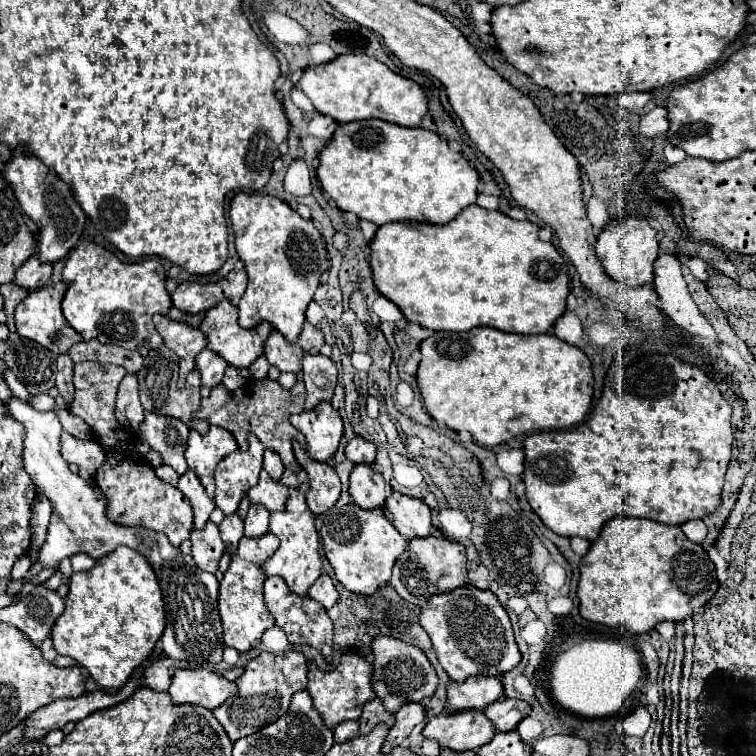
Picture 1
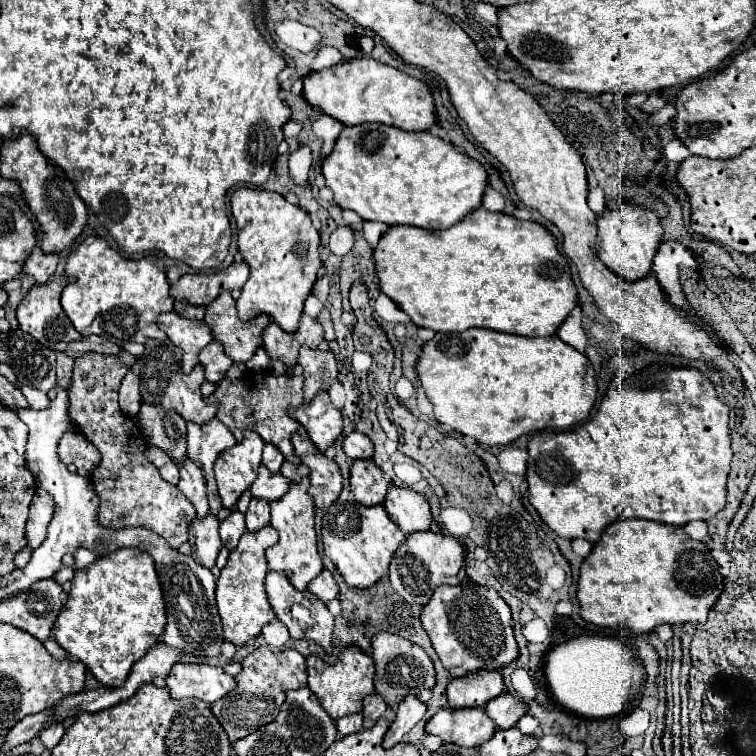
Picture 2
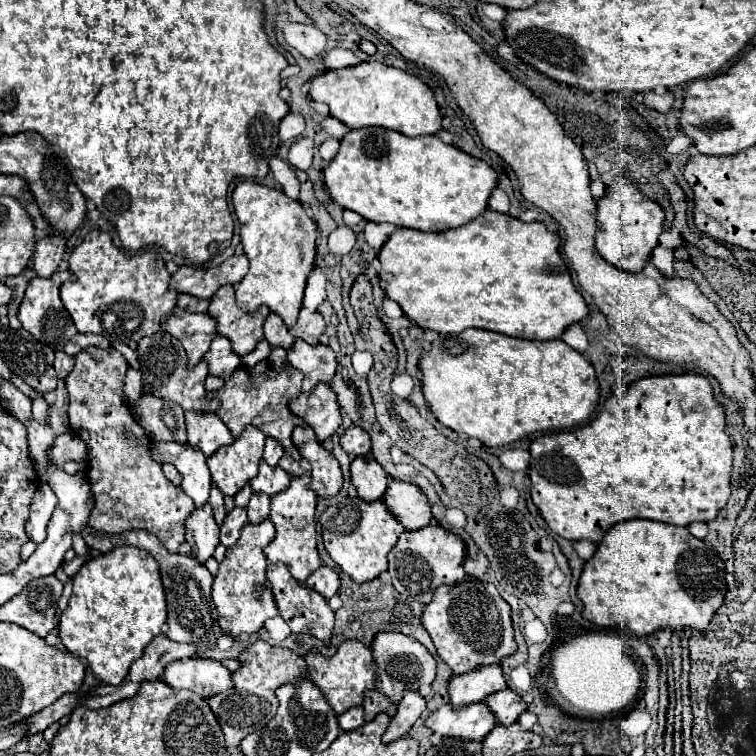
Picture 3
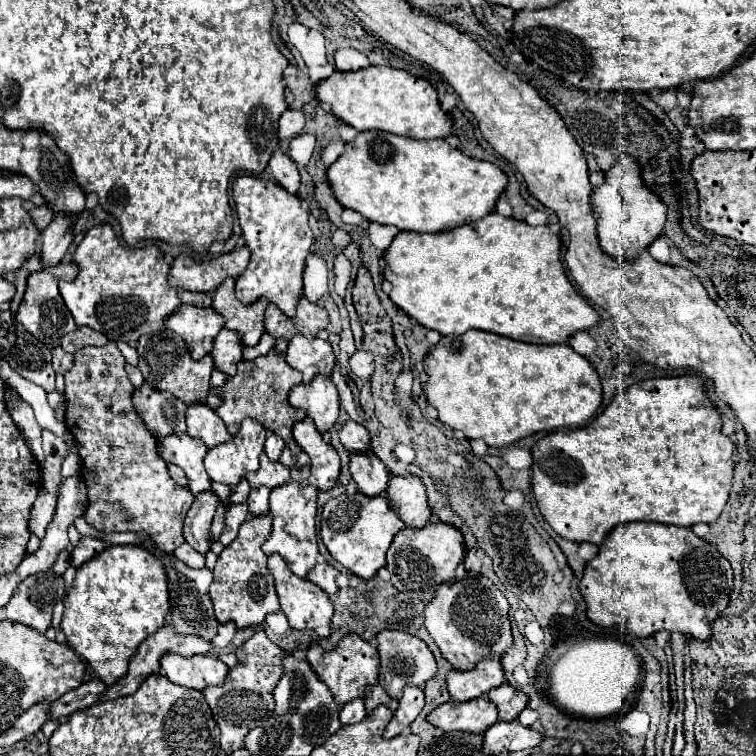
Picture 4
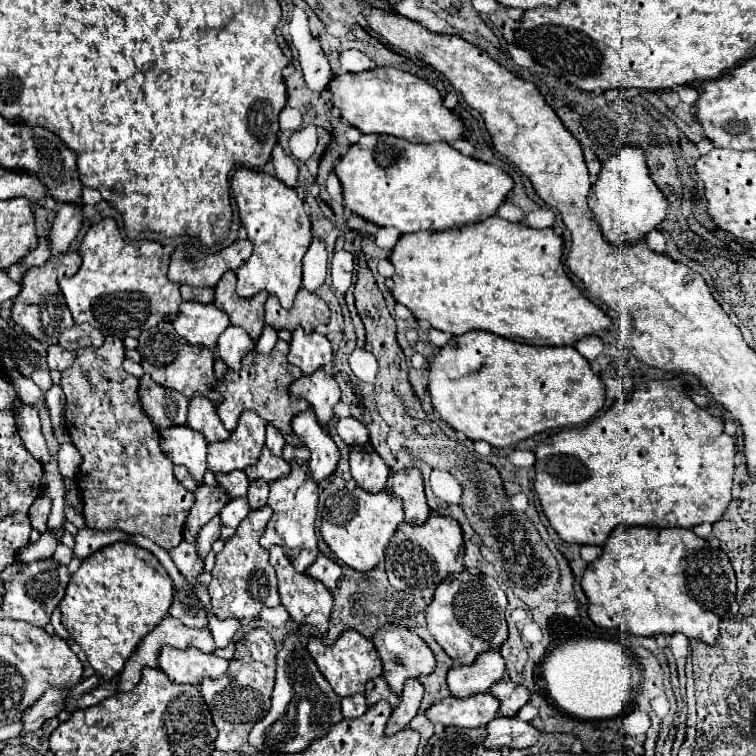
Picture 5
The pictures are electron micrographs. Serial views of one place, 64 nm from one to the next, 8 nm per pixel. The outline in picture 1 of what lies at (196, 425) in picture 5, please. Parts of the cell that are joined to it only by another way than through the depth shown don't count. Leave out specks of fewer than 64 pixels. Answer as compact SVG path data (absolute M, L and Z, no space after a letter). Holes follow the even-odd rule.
M210 426L210 432L200 434L196 430L190 430L188 436L188 448L186 448L186 460L188 468L194 470L206 490L206 494L214 496L214 468L216 464L234 452L238 448L234 436L226 428Z

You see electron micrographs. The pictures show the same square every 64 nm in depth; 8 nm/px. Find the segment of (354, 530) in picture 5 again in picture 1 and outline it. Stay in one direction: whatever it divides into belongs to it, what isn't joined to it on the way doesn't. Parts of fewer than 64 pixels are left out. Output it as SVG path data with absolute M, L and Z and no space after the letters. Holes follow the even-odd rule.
M356 504L332 508L324 514L324 526L320 530L324 554L330 560L336 578L356 594L374 594L378 586L386 584L392 574L396 558L406 550L408 540L390 524L382 508L364 510Z

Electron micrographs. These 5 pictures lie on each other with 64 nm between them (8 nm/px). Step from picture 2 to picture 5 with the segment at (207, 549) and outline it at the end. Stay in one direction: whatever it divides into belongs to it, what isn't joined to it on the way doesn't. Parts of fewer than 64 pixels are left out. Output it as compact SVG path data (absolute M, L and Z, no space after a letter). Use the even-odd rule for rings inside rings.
M200 484L196 488L194 496L196 496L196 502L184 524L184 540L186 542L194 542L198 530L206 522L210 522L230 500L230 494L226 492L226 488L222 488L222 486L212 488L208 484Z

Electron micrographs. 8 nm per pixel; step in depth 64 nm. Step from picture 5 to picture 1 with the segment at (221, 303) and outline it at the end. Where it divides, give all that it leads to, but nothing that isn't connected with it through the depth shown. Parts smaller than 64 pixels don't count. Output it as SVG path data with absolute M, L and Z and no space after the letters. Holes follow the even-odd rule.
M222 300L216 304L216 308L210 308L200 324L200 330L204 330L208 338L208 348L218 352L230 366L236 368L248 368L264 350L264 340L268 338L268 332L272 330L270 324L260 324L260 328L240 328L238 324L238 310L230 300Z

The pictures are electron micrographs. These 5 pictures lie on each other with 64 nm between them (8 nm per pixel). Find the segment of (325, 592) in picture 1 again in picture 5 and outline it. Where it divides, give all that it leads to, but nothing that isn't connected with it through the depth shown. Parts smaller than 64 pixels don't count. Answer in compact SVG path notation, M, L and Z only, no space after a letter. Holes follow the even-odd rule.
M320 554L320 556L314 560L314 564L306 570L306 574L312 576L312 578L316 578L316 580L320 580L328 590L334 592L338 580L340 580L340 576L342 576L342 568L340 568L340 564L334 562L332 558Z

